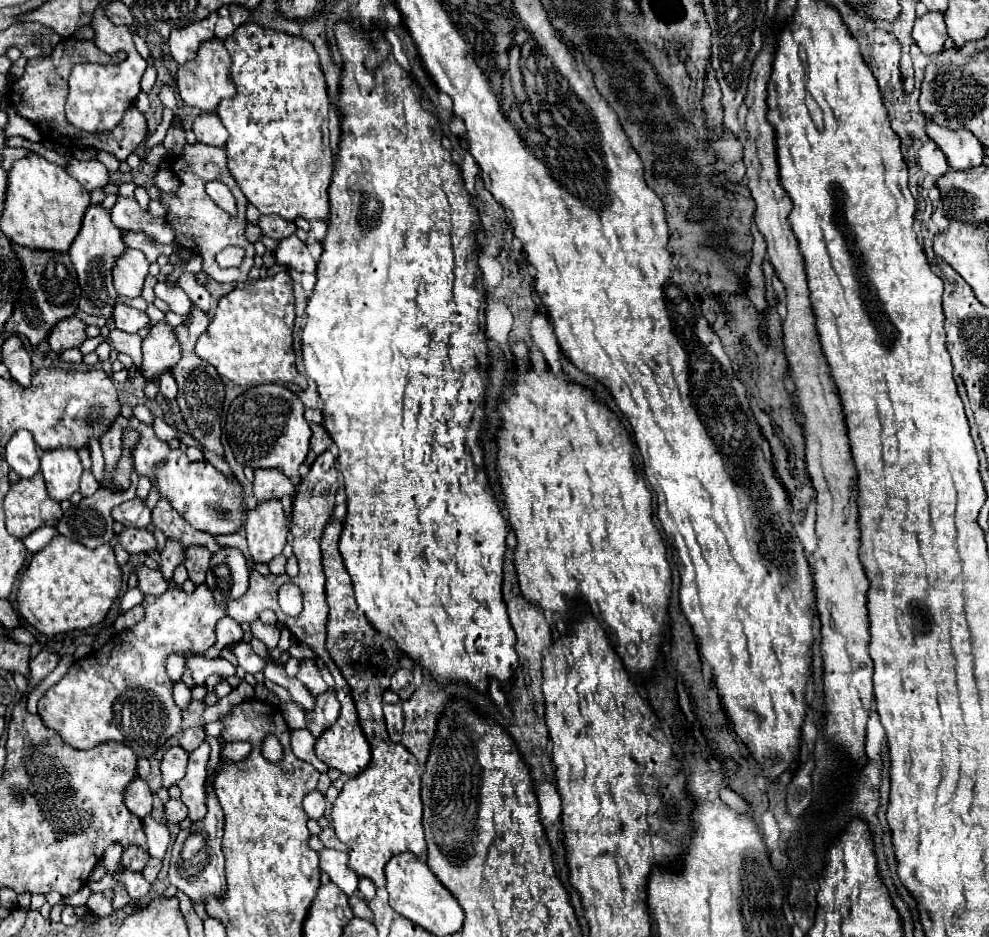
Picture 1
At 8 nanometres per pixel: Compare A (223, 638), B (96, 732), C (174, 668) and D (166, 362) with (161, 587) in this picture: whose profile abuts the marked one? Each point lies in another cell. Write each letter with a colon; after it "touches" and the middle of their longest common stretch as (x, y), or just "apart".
A: apart
B: touches (160, 594)
C: apart
D: apart

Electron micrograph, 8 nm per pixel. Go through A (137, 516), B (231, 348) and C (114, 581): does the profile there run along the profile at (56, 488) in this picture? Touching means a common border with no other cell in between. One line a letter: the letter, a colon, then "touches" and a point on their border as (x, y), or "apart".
A: apart
B: apart
C: apart

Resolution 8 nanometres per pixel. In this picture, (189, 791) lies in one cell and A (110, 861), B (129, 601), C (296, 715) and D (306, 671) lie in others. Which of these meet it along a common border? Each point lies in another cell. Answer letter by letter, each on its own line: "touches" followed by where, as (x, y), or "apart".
A: apart
B: apart
C: apart
D: apart

